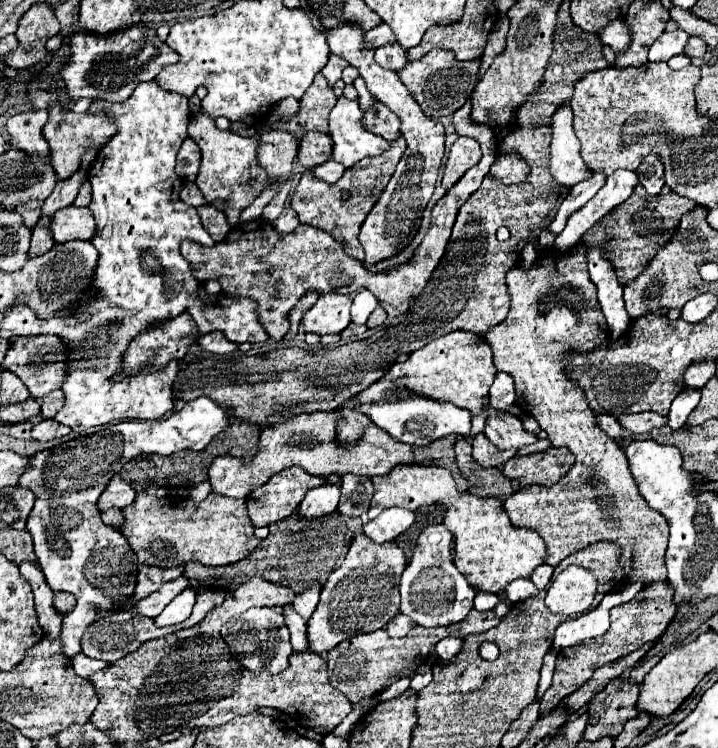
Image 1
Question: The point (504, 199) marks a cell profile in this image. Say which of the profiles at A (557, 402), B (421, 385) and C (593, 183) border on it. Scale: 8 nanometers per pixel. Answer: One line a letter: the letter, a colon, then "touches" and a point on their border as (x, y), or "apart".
A: touches (509, 297)
B: touches (444, 335)
C: touches (558, 207)

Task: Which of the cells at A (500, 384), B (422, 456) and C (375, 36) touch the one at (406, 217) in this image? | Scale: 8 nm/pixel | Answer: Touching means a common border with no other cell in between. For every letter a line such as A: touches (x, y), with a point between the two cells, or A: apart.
A: apart
B: apart
C: touches (366, 43)

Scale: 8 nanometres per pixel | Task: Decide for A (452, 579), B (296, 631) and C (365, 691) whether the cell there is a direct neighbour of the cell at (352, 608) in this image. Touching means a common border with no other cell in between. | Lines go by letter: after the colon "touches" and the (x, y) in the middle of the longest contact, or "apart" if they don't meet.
A: touches (399, 586)
B: touches (306, 636)
C: touches (353, 636)

